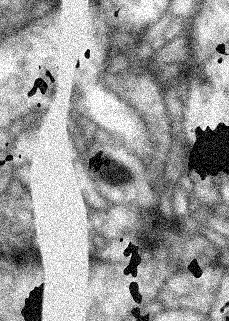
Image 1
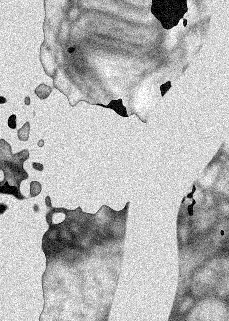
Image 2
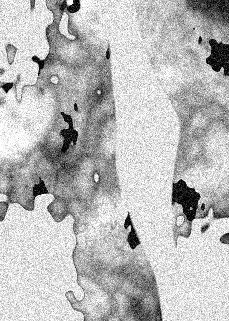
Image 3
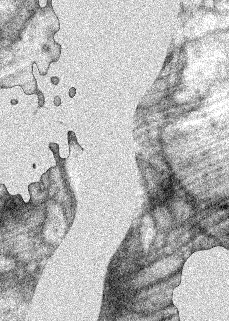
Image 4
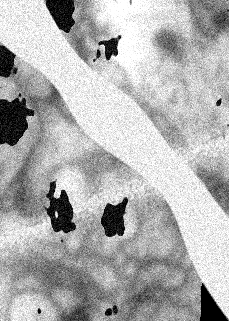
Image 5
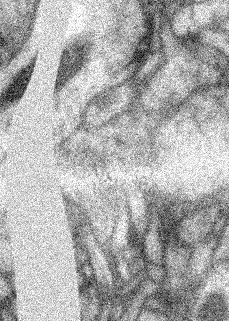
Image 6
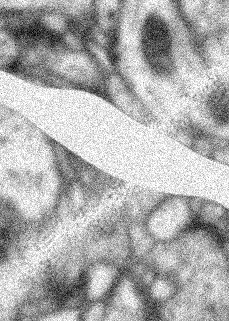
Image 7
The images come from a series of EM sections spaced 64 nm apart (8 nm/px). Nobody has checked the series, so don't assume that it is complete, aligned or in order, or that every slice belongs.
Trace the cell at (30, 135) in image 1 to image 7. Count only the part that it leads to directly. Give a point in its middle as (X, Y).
(173, 219)

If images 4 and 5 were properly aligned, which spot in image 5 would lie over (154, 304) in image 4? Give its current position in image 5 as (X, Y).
(62, 280)

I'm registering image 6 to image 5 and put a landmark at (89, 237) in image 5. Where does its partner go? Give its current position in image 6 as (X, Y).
(112, 252)

